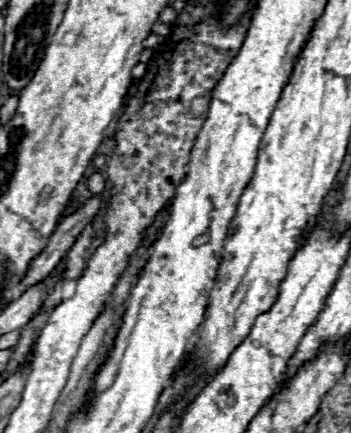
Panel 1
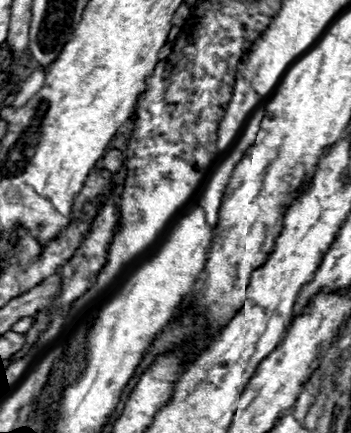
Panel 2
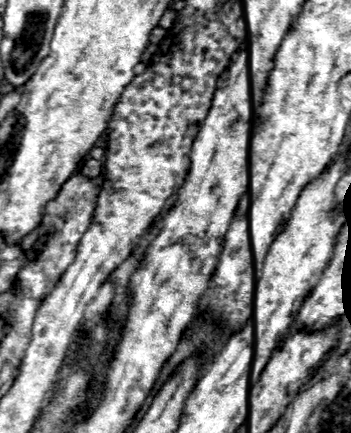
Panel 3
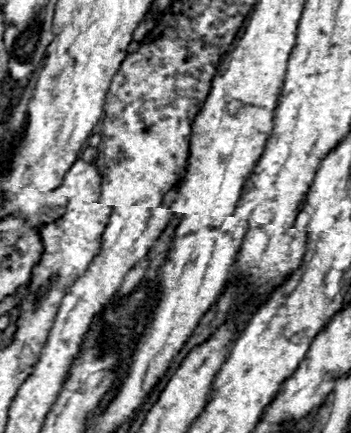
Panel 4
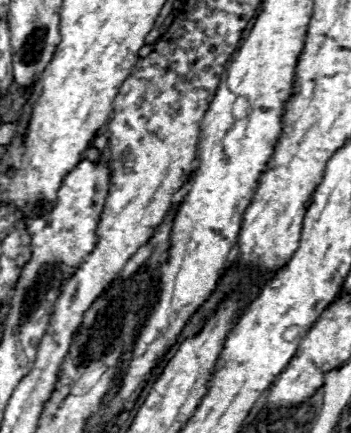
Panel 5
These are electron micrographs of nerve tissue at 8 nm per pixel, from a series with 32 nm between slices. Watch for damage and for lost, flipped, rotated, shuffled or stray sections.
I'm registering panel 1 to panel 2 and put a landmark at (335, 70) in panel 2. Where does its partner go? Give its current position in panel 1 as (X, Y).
(328, 104)

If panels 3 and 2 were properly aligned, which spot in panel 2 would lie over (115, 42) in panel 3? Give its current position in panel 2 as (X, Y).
(140, 29)

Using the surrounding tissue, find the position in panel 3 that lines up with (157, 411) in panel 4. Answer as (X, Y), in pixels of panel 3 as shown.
(142, 424)

